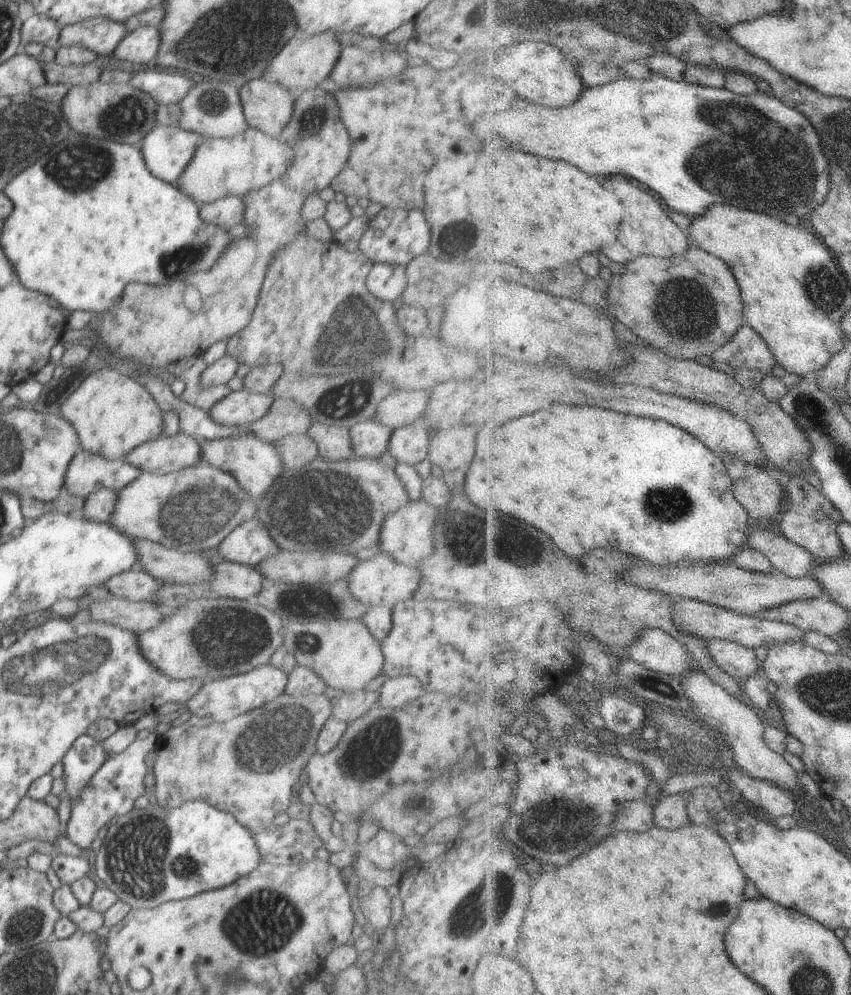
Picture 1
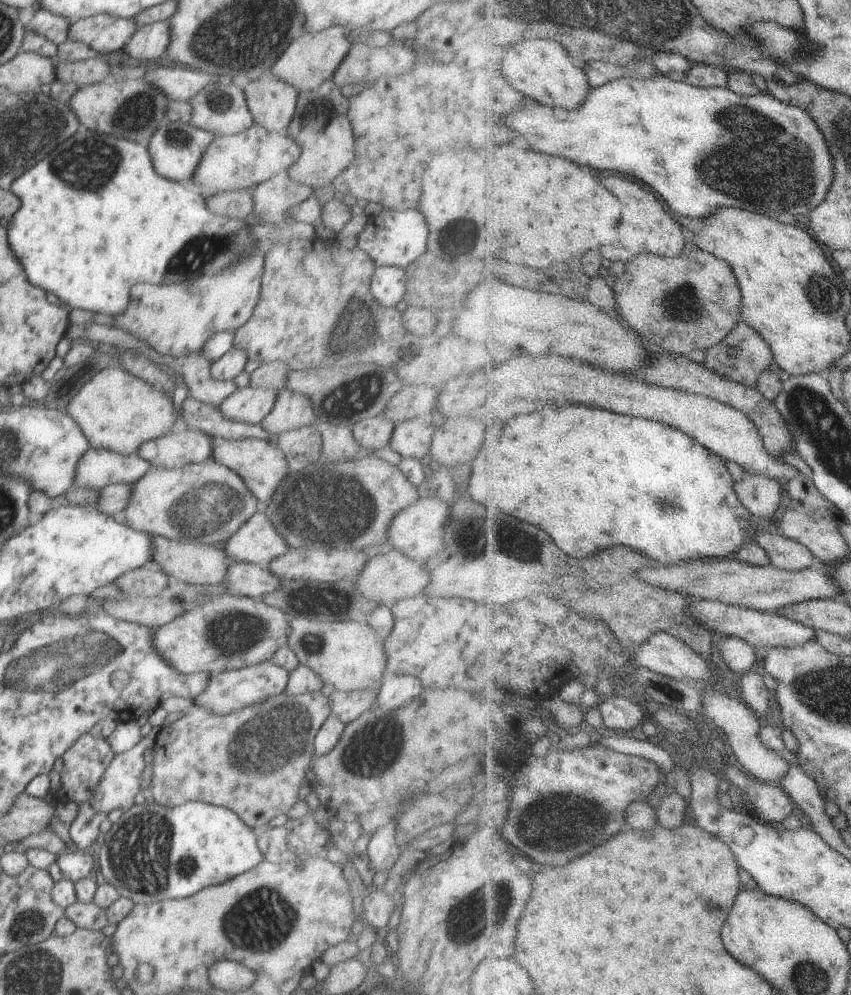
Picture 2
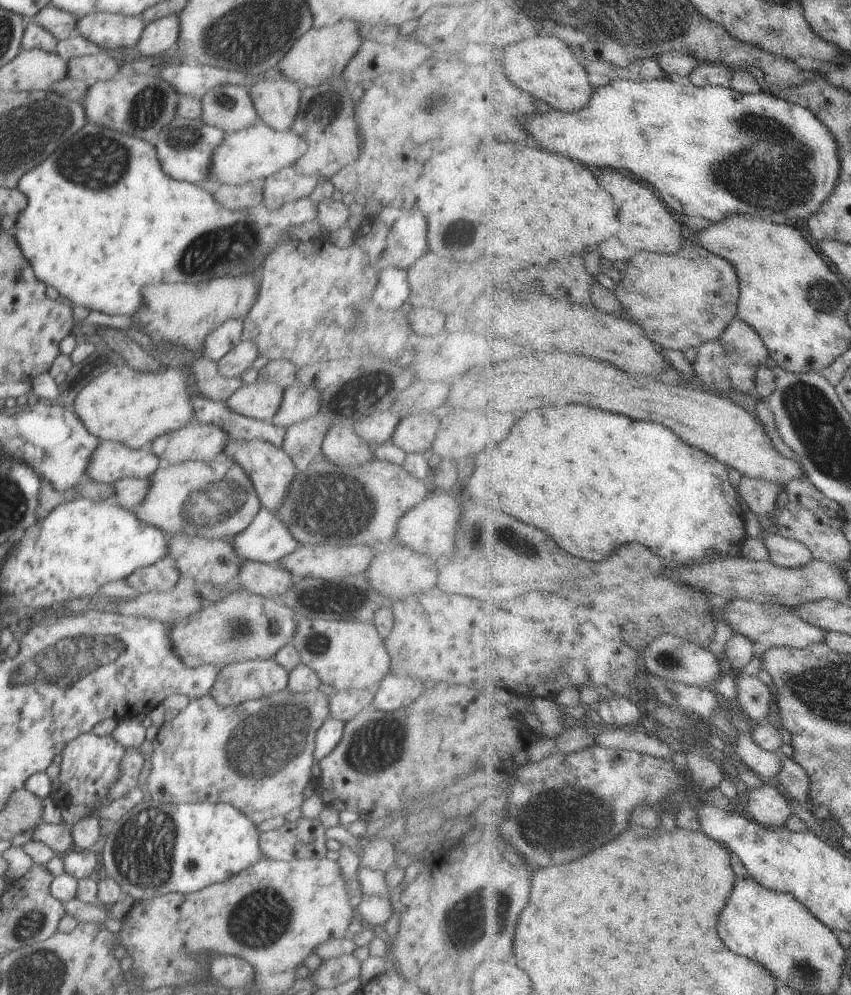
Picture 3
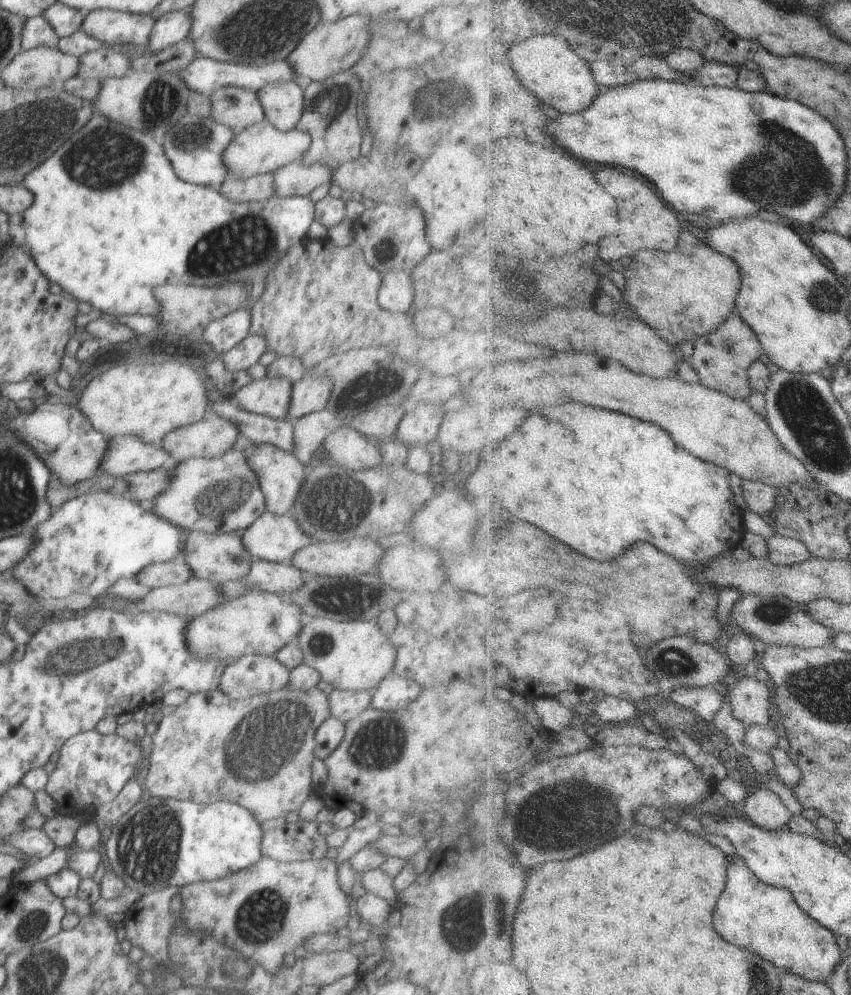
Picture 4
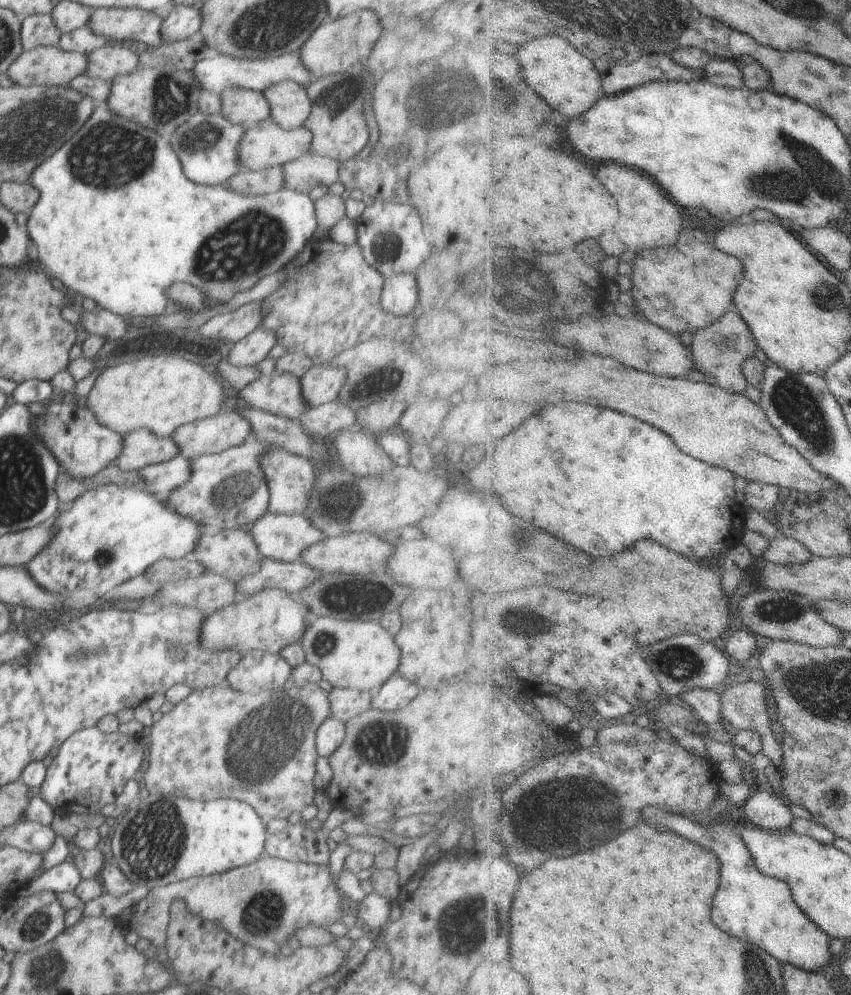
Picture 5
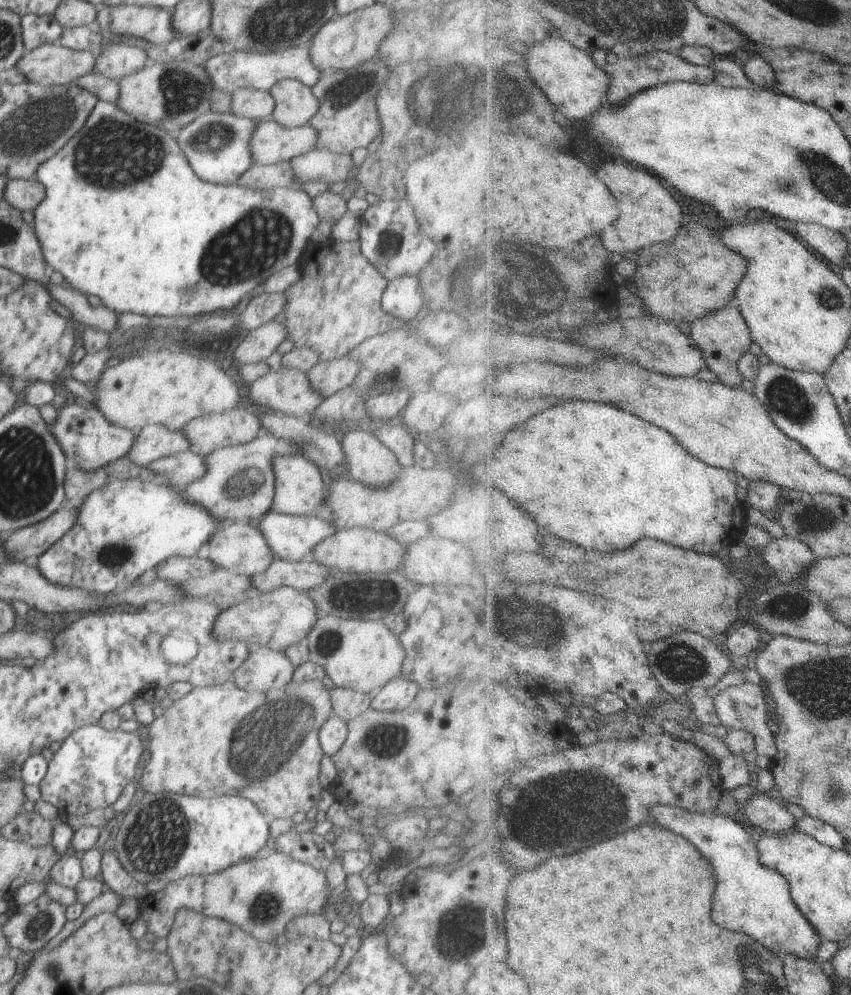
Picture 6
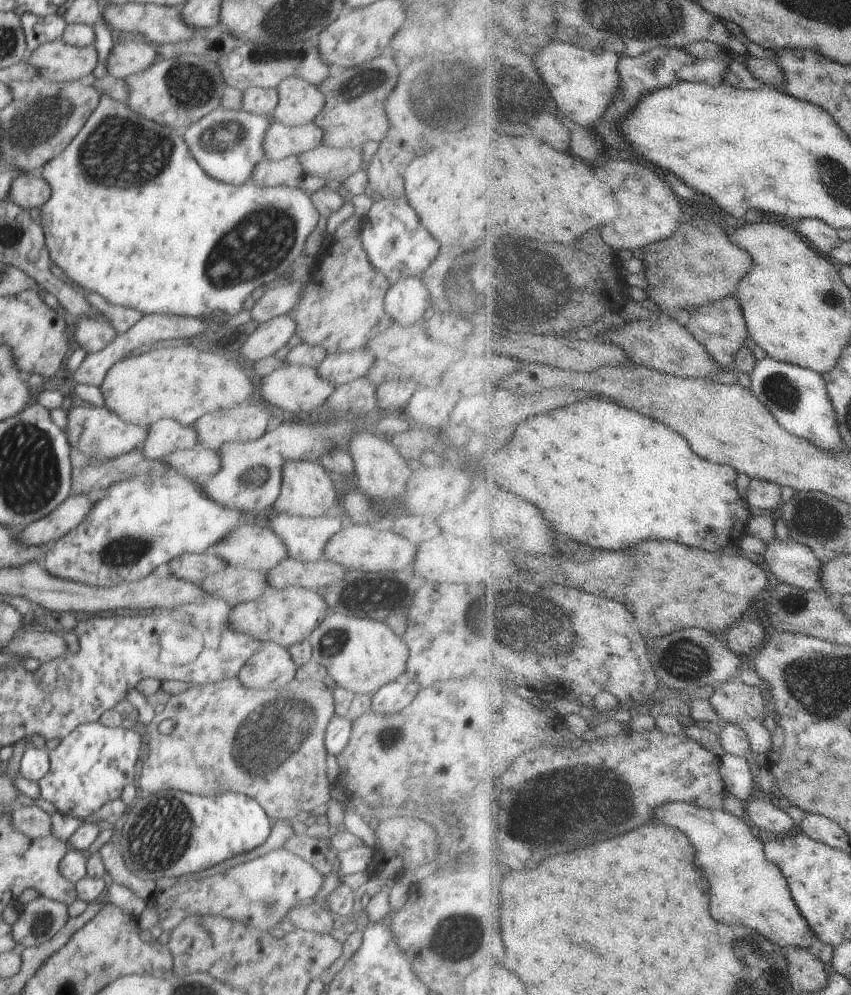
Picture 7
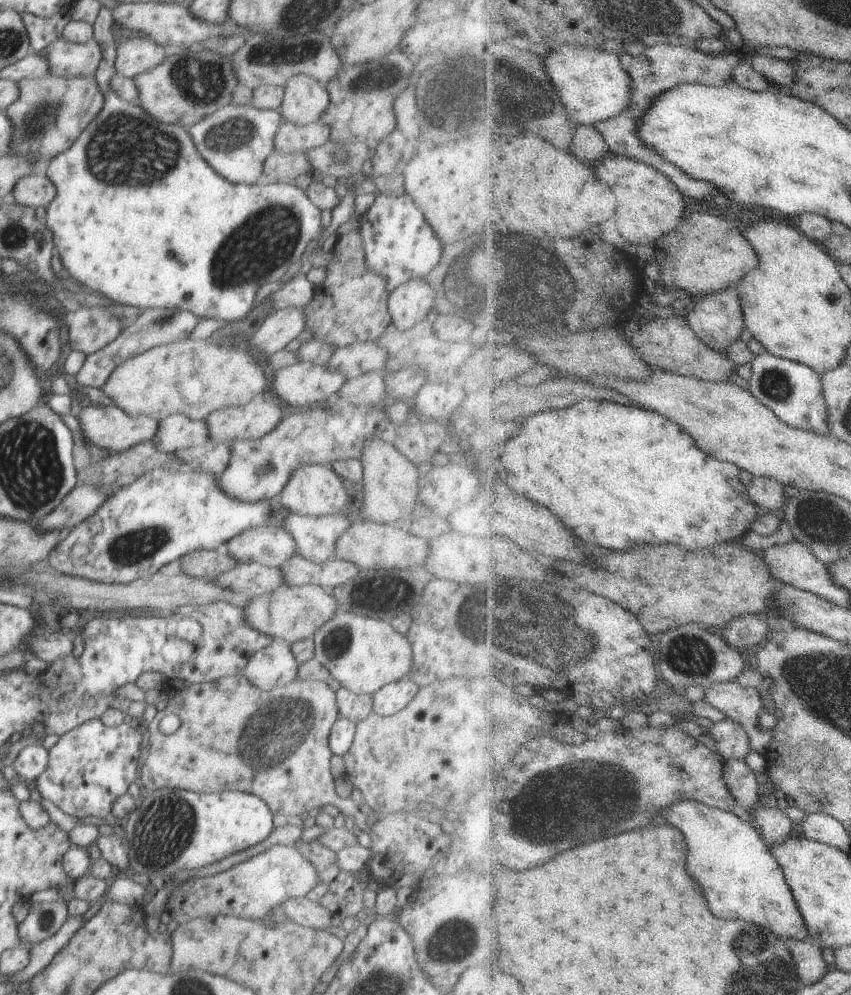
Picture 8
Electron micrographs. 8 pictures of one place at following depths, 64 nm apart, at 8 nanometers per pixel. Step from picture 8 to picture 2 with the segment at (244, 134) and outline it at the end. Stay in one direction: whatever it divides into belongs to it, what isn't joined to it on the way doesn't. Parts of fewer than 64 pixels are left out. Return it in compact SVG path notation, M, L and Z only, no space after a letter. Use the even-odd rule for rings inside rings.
M164 122L160 124L157 130L150 137L148 149L154 170L164 178L171 181L188 182L195 166L198 164L204 149L216 137L213 133L204 132L202 129L197 129L188 123Z

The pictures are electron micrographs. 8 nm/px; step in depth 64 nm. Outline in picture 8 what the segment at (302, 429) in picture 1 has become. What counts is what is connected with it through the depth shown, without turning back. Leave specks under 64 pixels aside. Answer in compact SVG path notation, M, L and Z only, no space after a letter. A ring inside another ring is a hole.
M375 341L361 342L336 349L333 355L328 359L326 364L329 371L336 371L345 376L346 382L350 378L356 378L356 376L362 376L366 372L370 371L382 371L388 358L388 354L380 348Z

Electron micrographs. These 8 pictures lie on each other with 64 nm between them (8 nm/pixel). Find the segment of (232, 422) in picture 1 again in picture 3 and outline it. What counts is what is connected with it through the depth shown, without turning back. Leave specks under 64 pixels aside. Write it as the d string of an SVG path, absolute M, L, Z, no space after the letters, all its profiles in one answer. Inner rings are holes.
M269 382L243 384L225 403L236 414L272 422L279 409L283 390L280 385Z

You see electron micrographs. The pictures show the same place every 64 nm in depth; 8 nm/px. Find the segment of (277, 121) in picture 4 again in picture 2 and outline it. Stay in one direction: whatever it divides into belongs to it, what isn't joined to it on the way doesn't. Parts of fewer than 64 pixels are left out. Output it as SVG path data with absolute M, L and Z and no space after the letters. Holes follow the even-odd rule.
M274 77L258 78L243 86L254 124L269 133L286 133L297 110L299 92Z

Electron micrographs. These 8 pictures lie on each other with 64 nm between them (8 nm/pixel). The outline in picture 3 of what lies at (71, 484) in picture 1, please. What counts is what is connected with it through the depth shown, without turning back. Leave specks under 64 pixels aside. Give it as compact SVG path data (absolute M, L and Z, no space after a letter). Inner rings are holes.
M104 441L90 455L86 481L112 484L125 478L146 479L162 465L150 448L132 450L127 445Z

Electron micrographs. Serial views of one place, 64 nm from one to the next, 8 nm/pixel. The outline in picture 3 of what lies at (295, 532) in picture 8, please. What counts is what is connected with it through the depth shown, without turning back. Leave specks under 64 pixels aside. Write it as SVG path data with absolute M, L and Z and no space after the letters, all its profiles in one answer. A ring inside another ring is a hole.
M264 507L255 514L248 528L243 528L236 537L231 538L231 545L240 559L268 564L278 564L282 557L294 552L300 546L287 525L274 512Z

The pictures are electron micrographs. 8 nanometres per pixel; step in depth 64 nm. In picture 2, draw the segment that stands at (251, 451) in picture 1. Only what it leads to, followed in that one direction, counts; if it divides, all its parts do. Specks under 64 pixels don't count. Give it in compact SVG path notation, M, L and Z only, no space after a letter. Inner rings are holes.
M212 439L211 458L214 464L228 467L243 480L252 496L258 500L261 507L269 510L270 502L274 499L276 488L291 472L290 466L284 453L277 447L276 443L264 439Z

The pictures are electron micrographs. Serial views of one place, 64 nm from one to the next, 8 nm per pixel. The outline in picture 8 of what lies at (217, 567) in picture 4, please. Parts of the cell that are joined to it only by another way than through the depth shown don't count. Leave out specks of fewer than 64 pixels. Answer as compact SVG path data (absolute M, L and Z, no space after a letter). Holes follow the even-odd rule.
M278 524L260 525L246 529L244 532L233 536L223 548L238 564L260 563L267 567L280 567L295 554L295 540Z

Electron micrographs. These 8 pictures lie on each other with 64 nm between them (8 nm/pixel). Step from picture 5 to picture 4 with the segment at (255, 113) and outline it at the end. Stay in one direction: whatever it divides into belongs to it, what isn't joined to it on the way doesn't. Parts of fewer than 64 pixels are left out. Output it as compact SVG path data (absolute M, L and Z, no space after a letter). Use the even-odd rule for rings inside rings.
M224 87L212 92L209 98L209 117L236 132L265 121L263 108L255 91L242 87Z

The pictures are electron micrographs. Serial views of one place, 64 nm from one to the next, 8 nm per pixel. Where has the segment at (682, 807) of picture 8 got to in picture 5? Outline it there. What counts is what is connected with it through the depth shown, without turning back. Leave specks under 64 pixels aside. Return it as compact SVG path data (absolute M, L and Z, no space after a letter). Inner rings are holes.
M650 806L644 810L644 821L665 830L678 832L681 836L714 850L724 868L720 900L716 900L716 926L724 928L728 934L752 942L776 956L786 966L796 964L808 972L823 972L834 960L832 936L822 930L814 920L796 903L791 885L776 876L758 870L750 844L744 842L738 827L718 822L712 827L704 827L694 816L667 812L662 808Z

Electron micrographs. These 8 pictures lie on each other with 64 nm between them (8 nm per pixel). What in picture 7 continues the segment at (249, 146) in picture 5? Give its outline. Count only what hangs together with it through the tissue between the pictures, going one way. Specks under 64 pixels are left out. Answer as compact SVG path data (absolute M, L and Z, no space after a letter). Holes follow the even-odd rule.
M273 120L266 132L264 154L268 160L299 156L321 146L322 138L324 138L322 128L314 122L292 127Z

